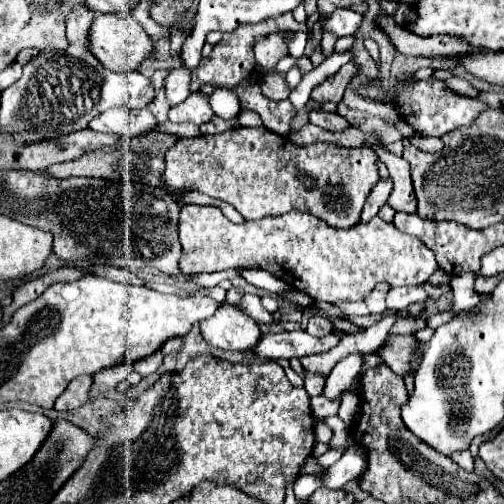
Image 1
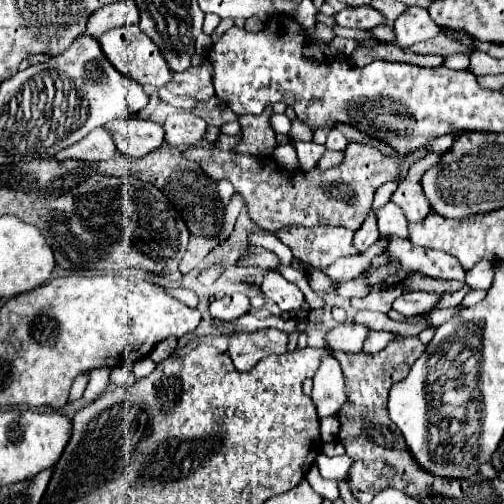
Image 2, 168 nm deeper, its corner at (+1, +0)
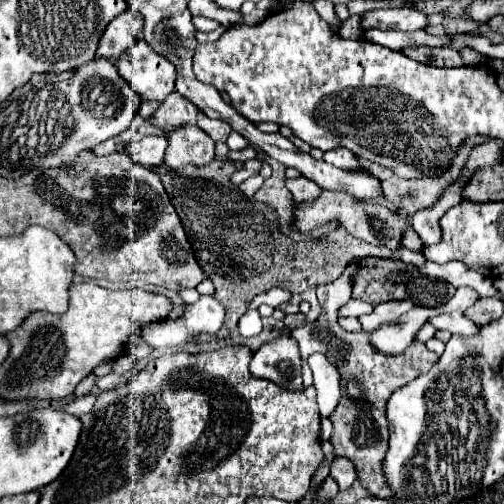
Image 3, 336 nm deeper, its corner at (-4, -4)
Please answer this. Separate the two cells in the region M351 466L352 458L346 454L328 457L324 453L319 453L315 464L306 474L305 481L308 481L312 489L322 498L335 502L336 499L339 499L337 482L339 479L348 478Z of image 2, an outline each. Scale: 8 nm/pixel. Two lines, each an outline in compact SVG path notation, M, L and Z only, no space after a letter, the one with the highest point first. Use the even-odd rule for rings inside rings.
M319 453L315 465L318 467L322 478L339 482L339 479L348 478L348 473L352 466L352 458L349 458L346 454L328 457L324 453Z
M315 464L310 467L308 474L306 474L305 481L308 481L312 489L321 495L322 498L328 499L332 502L339 499L337 482L322 478L318 471L318 467L316 467Z

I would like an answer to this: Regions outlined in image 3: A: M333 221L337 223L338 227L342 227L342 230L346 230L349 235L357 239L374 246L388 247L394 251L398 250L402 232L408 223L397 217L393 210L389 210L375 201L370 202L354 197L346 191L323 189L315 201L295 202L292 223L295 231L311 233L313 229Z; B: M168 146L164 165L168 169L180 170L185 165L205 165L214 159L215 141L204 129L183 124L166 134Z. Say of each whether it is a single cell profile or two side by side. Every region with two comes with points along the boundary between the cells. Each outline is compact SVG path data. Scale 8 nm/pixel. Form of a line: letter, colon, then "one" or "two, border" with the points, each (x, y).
A: one
B: one

